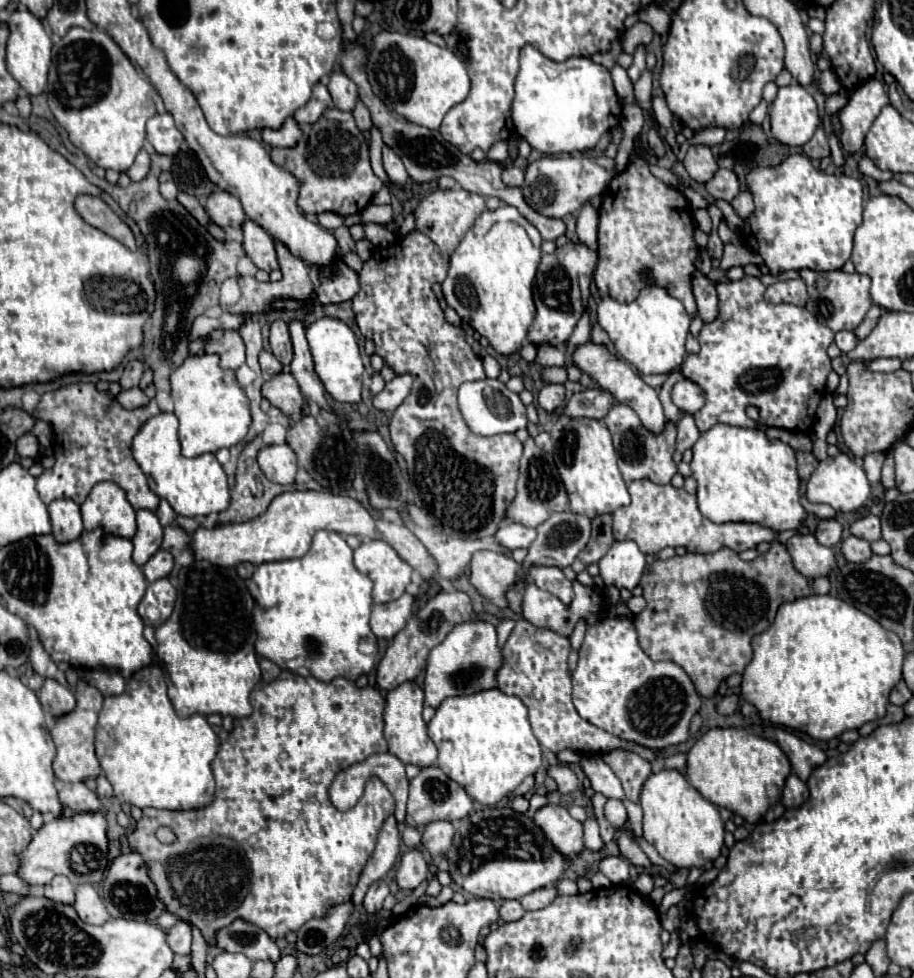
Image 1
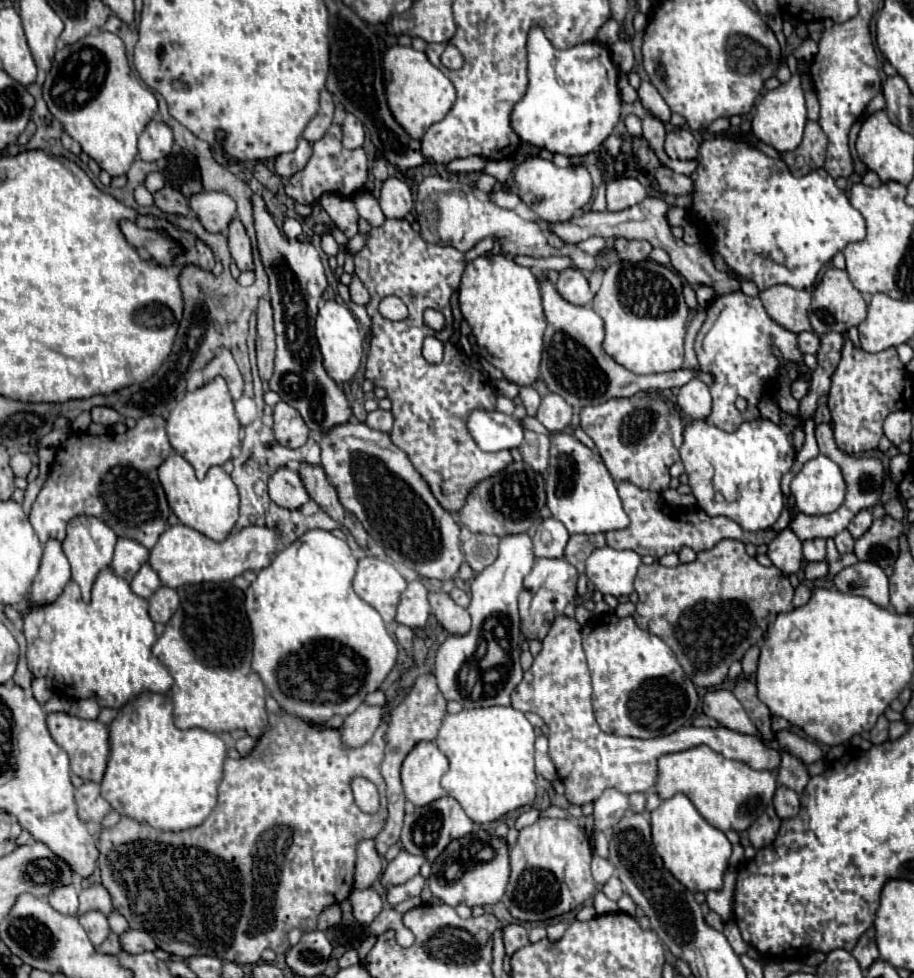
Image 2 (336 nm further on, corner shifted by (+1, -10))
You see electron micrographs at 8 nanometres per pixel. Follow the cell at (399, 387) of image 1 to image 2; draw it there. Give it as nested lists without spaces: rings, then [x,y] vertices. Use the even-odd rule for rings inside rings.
[[[376,409],[372,413],[368,413],[366,417],[366,425],[376,429],[376,431],[384,431],[388,433],[392,429],[392,423],[394,423],[394,417],[390,411],[382,411],[382,409]]]

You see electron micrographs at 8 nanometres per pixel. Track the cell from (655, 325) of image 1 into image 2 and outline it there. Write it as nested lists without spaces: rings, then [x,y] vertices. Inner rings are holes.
[[[652,259],[640,263],[614,261],[592,299],[594,311],[602,317],[606,339],[604,351],[636,375],[678,371],[684,359],[684,335],[688,305],[682,295],[682,277]]]

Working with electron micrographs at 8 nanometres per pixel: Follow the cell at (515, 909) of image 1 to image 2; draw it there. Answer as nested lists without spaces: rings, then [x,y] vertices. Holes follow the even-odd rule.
[[[512,923],[508,927],[504,927],[504,947],[506,947],[506,955],[512,957],[520,947],[524,947],[528,941],[528,931],[518,925],[518,923]]]

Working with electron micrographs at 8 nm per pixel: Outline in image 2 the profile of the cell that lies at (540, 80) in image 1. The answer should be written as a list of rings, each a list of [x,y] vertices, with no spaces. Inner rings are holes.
[[[532,27],[528,33],[528,79],[528,91],[524,99],[520,99],[514,105],[512,111],[512,129],[518,133],[522,141],[568,157],[582,157],[602,147],[604,139],[612,133],[614,125],[620,119],[622,105],[622,97],[616,85],[618,67],[612,63],[608,47],[604,47],[598,41],[586,41],[570,49],[556,49],[546,39],[540,27]]]

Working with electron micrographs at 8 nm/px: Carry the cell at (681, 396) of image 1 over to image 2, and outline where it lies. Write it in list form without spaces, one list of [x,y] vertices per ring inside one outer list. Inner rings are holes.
[[[692,379],[678,393],[678,405],[692,419],[706,419],[712,409],[712,397],[706,383],[700,379]]]

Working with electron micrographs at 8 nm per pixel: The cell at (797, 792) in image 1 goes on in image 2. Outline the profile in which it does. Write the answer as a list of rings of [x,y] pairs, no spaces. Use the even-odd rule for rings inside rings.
[[[778,785],[776,795],[774,795],[774,807],[776,807],[776,813],[780,819],[790,819],[790,817],[798,815],[798,809],[800,809],[798,795],[792,789]]]

